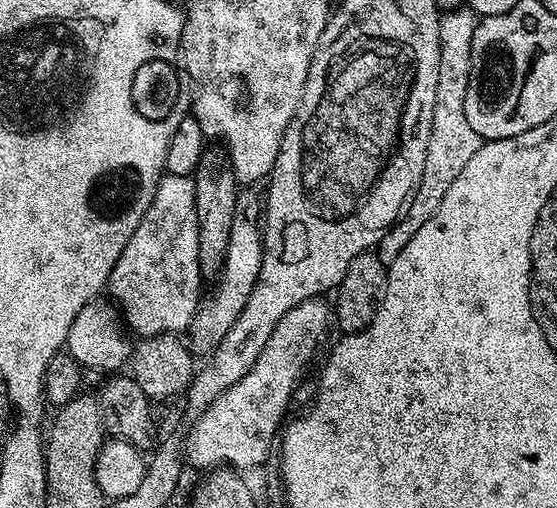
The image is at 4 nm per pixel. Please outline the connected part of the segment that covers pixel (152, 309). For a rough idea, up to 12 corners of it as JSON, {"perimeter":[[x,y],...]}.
{"perimeter":[[166,173],[108,293],[139,338],[198,310],[193,177]]}

